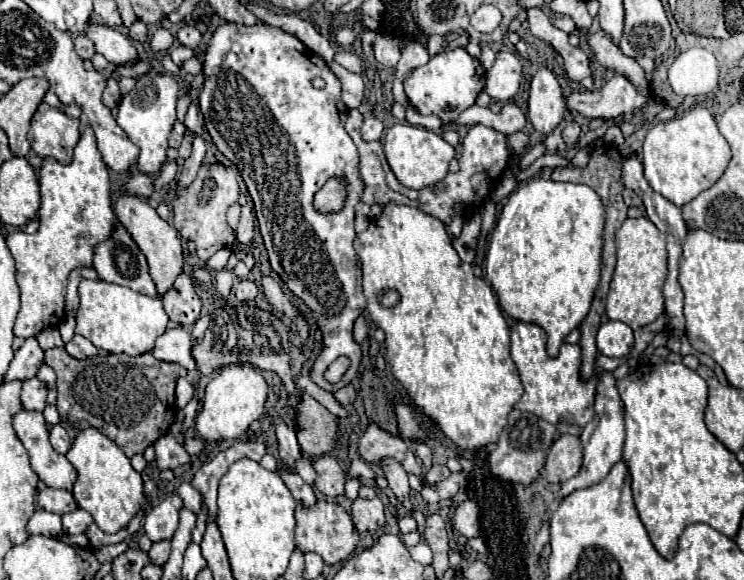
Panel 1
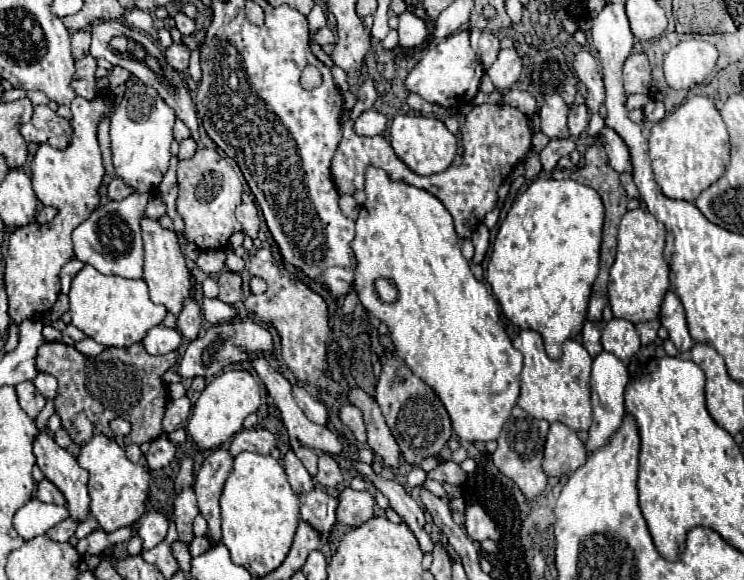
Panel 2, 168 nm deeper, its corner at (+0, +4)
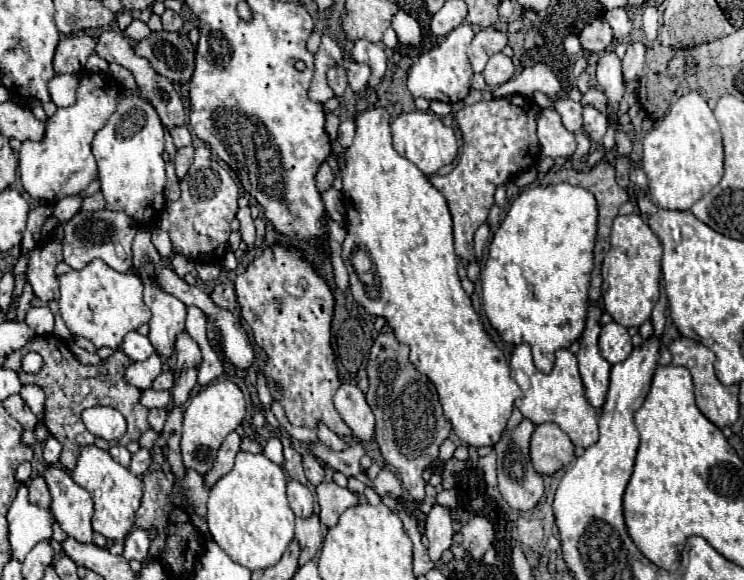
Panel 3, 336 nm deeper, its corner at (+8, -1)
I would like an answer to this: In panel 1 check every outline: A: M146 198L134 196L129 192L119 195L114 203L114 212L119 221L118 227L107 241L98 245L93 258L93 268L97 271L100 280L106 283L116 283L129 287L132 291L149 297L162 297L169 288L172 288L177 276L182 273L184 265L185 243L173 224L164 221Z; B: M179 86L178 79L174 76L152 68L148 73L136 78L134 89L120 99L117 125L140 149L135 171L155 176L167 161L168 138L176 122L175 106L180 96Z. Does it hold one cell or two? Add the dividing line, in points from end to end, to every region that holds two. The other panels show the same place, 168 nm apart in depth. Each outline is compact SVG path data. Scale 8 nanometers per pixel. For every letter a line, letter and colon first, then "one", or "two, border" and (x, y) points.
A: two, border (119, 224), (127, 231), (144, 256), (149, 275), (152, 278), (158, 295)
B: one

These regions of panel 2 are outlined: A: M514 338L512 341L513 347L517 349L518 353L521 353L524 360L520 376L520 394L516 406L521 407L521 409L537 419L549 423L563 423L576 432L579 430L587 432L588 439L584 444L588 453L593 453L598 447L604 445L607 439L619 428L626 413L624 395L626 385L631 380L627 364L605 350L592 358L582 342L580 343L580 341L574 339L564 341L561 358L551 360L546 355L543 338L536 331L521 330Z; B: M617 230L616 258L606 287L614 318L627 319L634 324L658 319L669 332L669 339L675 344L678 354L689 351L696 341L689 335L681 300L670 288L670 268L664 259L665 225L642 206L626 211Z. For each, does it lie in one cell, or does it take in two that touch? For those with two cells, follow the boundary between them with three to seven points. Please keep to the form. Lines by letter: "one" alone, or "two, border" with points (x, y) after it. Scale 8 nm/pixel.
A: two, border (592, 358), (589, 379), (591, 424), (587, 432)
B: two, border (670, 288), (664, 294), (661, 301), (658, 318)

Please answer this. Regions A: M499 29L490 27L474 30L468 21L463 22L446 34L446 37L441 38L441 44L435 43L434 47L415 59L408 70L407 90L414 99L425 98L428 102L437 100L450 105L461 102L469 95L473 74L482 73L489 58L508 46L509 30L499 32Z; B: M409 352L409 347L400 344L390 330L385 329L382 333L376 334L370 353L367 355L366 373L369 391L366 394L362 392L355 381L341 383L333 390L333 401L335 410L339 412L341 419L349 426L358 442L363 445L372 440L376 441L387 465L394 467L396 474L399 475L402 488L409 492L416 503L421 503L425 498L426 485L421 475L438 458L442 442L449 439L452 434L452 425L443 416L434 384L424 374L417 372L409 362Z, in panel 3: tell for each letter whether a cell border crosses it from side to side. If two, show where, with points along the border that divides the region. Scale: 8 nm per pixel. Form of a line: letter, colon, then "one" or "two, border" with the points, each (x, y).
A: two, border (476, 30), (467, 44), (467, 58), (474, 72)
B: two, border (366, 394), (366, 403), (374, 416), (375, 440)

